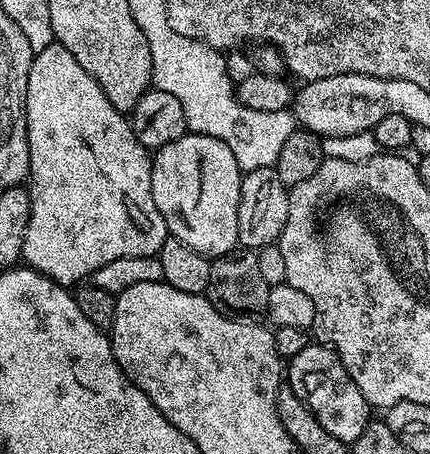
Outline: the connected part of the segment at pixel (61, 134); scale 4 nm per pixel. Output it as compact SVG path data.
M54 43L35 54L27 75L25 122L29 136L27 188L31 219L21 255L28 268L63 286L73 287L92 278L103 263L131 255L156 257L160 254L169 228L163 223L163 215L159 215L159 207L155 207L151 195L150 150L139 143L130 118L111 107L99 83L75 63L75 55L67 47Z

